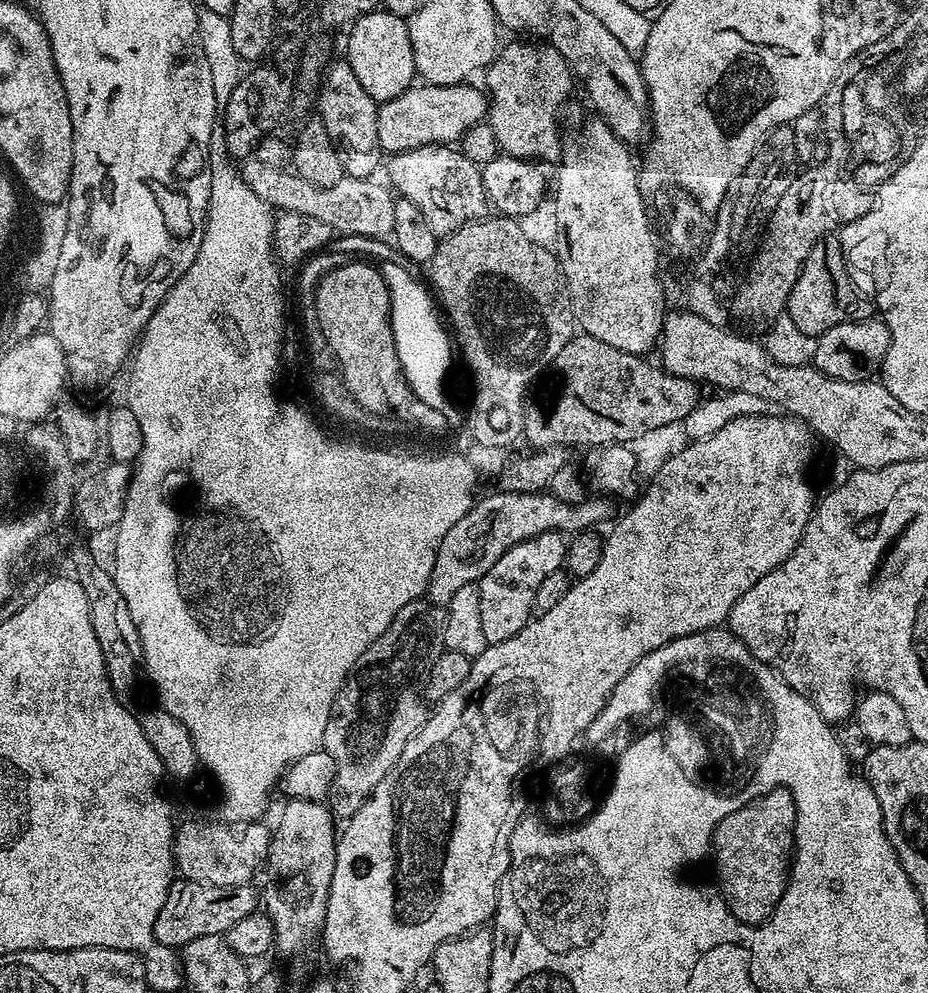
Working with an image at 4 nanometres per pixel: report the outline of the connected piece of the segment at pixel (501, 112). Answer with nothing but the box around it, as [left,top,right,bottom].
[486,42,574,161]

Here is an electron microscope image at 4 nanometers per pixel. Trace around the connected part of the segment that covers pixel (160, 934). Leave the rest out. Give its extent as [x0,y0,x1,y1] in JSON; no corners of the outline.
[152,878,258,948]

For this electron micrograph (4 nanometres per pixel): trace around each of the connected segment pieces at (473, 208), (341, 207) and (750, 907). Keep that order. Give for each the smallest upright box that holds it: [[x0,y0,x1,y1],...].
[[388,144,489,237],[240,159,395,238],[712,788,796,927]]

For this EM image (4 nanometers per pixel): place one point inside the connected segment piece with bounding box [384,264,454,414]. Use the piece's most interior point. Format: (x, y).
(422, 345)

